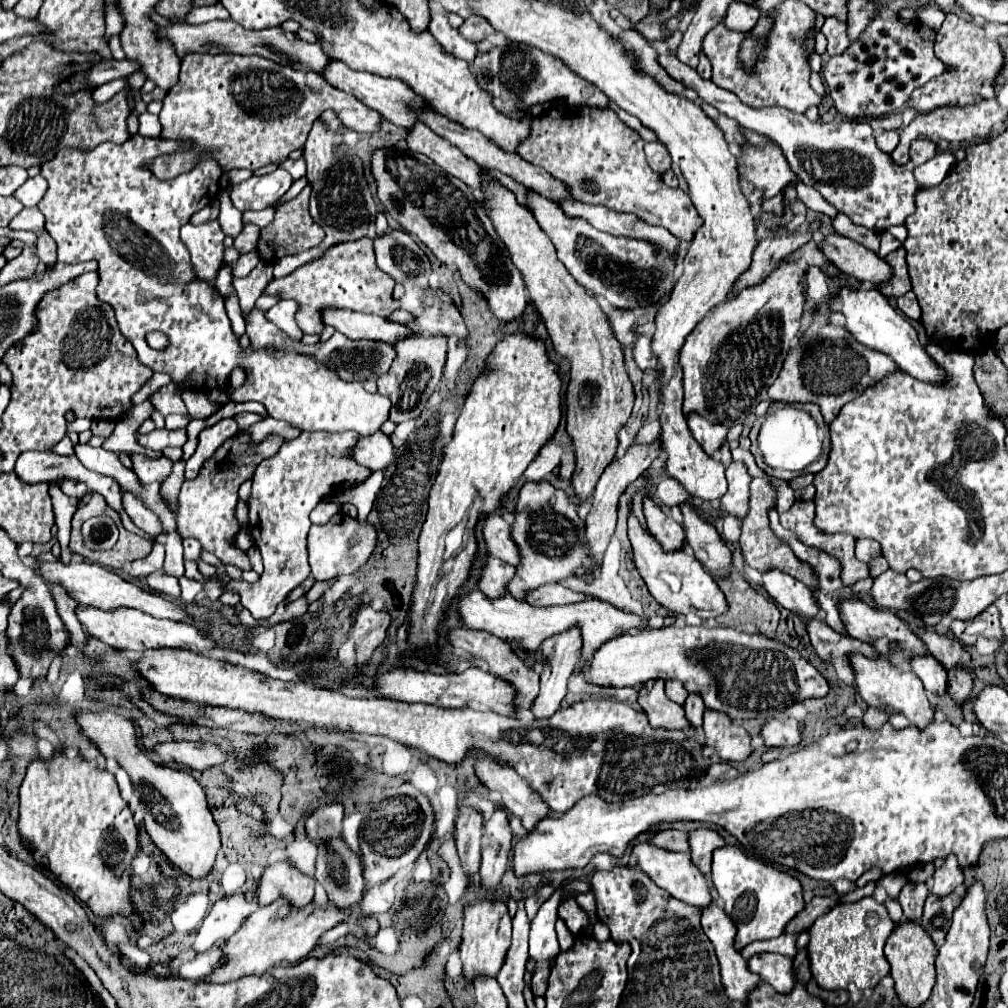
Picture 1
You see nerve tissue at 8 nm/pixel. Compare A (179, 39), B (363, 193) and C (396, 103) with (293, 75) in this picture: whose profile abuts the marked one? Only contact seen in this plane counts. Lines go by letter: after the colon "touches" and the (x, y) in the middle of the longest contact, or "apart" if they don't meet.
A: touches (239, 53)
B: touches (309, 132)
C: touches (351, 95)

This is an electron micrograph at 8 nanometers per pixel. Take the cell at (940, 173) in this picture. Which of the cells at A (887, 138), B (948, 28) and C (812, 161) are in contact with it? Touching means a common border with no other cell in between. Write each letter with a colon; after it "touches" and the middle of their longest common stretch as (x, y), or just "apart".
A: apart
B: apart
C: touches (915, 178)

